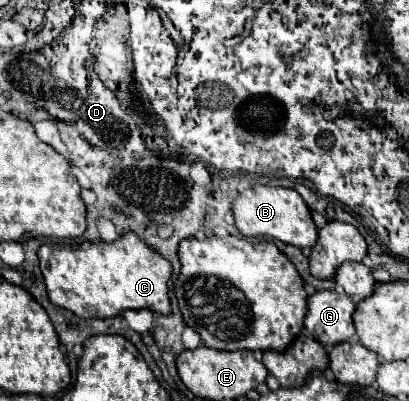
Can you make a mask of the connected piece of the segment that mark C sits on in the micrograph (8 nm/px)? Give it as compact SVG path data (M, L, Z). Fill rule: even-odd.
M131 231L113 243L85 241L75 247L59 243L41 245L37 255L51 303L81 319L107 319L121 315L125 309L149 309L163 315L171 311L167 295L167 281L173 273L171 263Z

